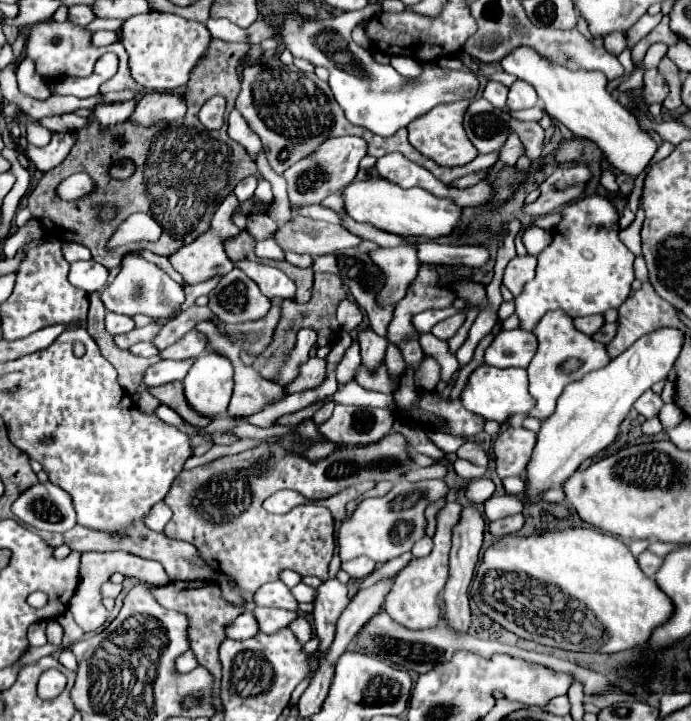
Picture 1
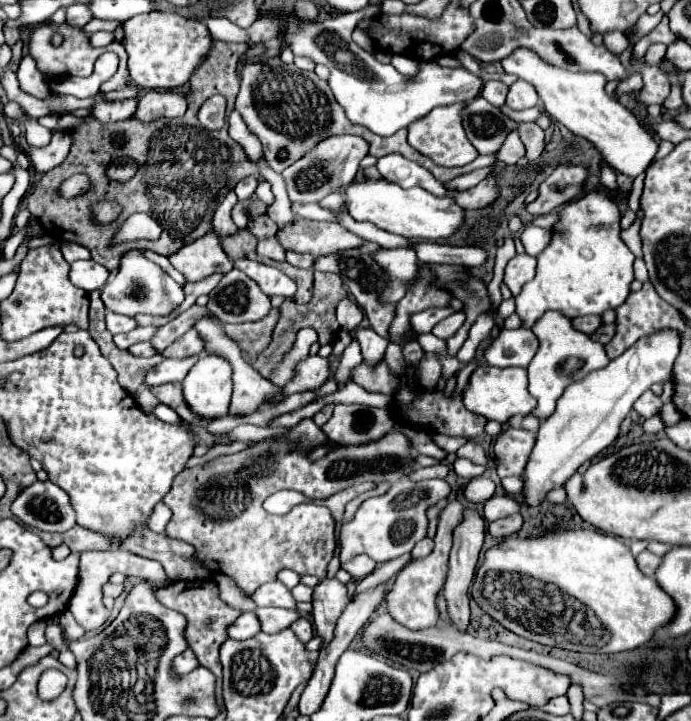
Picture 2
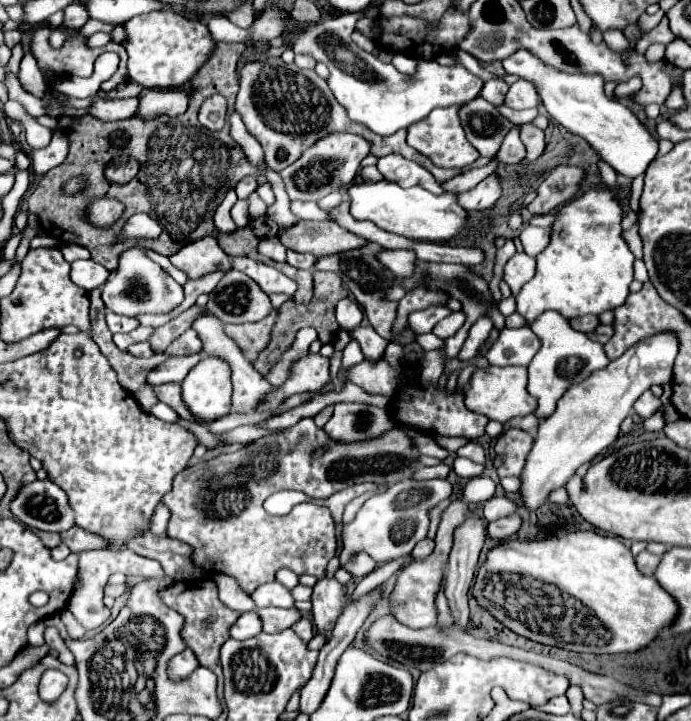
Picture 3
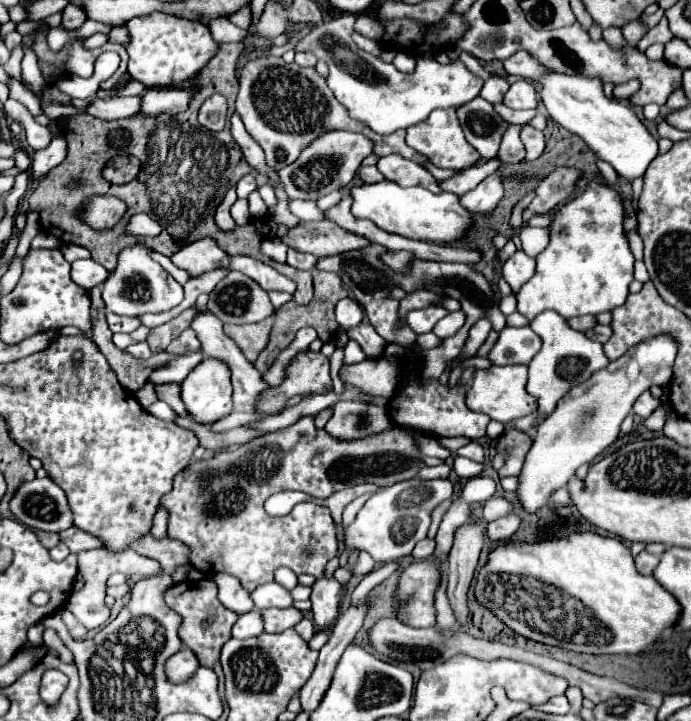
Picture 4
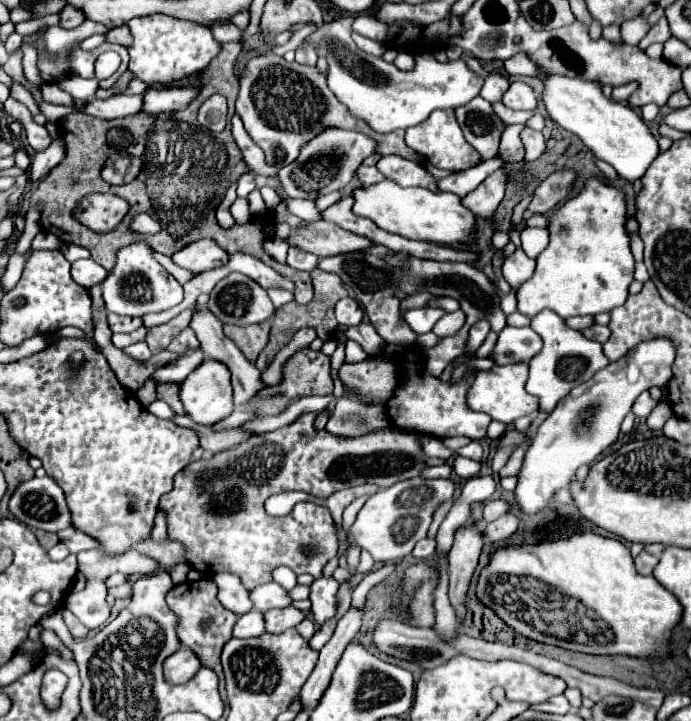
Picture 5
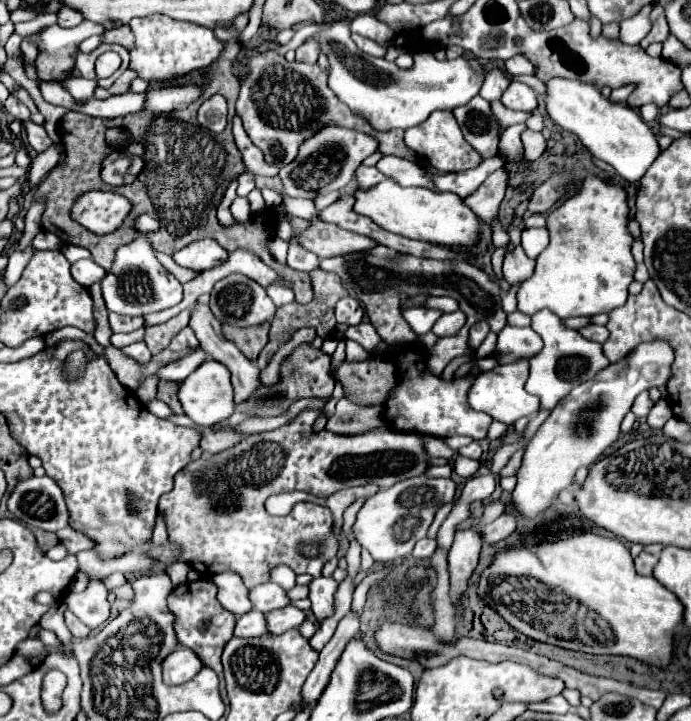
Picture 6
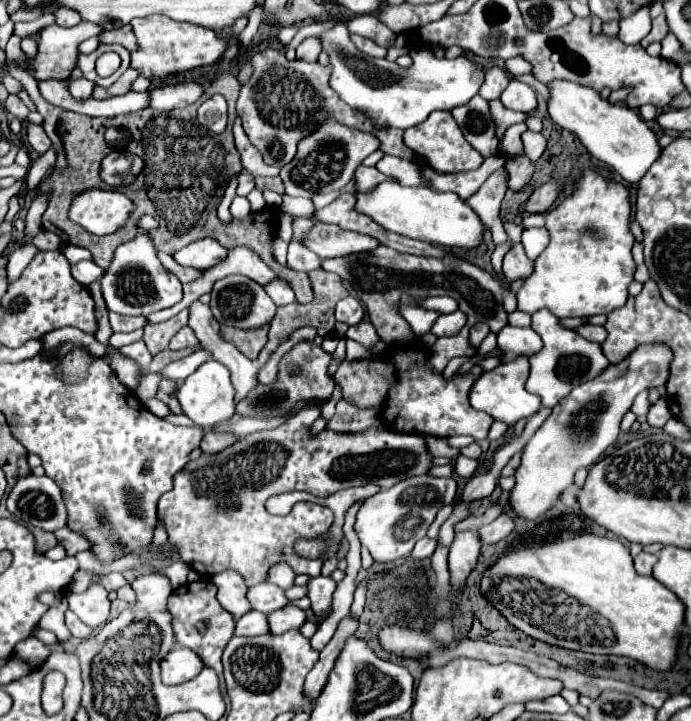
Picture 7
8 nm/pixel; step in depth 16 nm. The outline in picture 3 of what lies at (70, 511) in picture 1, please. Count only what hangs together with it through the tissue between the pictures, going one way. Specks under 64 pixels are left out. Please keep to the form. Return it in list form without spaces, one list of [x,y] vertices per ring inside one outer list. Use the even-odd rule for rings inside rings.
[[[36,480],[20,488],[10,510],[20,522],[36,530],[66,532],[74,526],[74,512],[66,492],[50,480]]]

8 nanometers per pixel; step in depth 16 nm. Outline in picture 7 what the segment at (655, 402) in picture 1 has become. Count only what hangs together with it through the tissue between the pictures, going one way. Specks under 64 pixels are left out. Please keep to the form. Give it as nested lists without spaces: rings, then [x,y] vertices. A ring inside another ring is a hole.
[[[644,390],[644,392],[640,392],[640,394],[636,396],[636,400],[634,400],[634,404],[632,404],[632,412],[634,412],[636,416],[646,416],[648,410],[650,410],[650,406],[652,406],[652,402],[648,400],[648,390]]]

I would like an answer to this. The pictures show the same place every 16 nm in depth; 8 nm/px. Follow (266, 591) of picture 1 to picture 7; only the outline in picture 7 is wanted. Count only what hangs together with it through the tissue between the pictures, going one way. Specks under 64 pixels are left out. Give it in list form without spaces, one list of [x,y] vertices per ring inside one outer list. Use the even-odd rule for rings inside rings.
[[[264,582],[264,584],[258,584],[258,586],[250,588],[248,600],[250,600],[254,610],[266,612],[266,614],[272,612],[272,610],[278,610],[278,608],[284,608],[290,602],[286,598],[284,590],[276,584],[270,584],[270,582]]]

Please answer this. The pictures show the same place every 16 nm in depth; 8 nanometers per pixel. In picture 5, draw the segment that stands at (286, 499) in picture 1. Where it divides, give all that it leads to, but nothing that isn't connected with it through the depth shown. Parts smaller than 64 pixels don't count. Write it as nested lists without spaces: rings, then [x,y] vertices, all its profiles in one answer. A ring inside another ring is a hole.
[[[280,492],[266,500],[268,514],[288,514],[298,502],[308,502],[310,494],[306,492]]]

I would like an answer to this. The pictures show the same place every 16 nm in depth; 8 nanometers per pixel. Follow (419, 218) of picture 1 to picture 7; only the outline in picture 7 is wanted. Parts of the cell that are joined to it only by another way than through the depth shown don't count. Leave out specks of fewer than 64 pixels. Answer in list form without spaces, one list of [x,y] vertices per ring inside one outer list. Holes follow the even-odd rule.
[[[384,180],[370,192],[356,192],[356,212],[372,216],[384,230],[406,238],[424,240],[442,248],[476,248],[482,242],[482,222],[472,208],[454,192],[436,192],[432,188],[406,188],[394,180]]]

